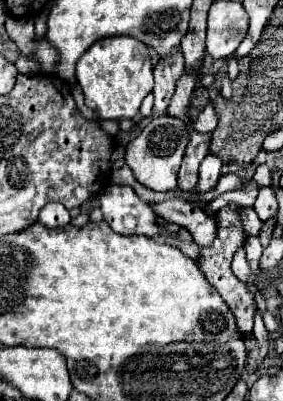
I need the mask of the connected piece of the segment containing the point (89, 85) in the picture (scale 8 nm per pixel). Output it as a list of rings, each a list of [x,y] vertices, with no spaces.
[[[107,37],[93,43],[77,63],[77,81],[85,93],[85,105],[101,119],[133,119],[141,101],[153,89],[149,49],[133,37]]]

